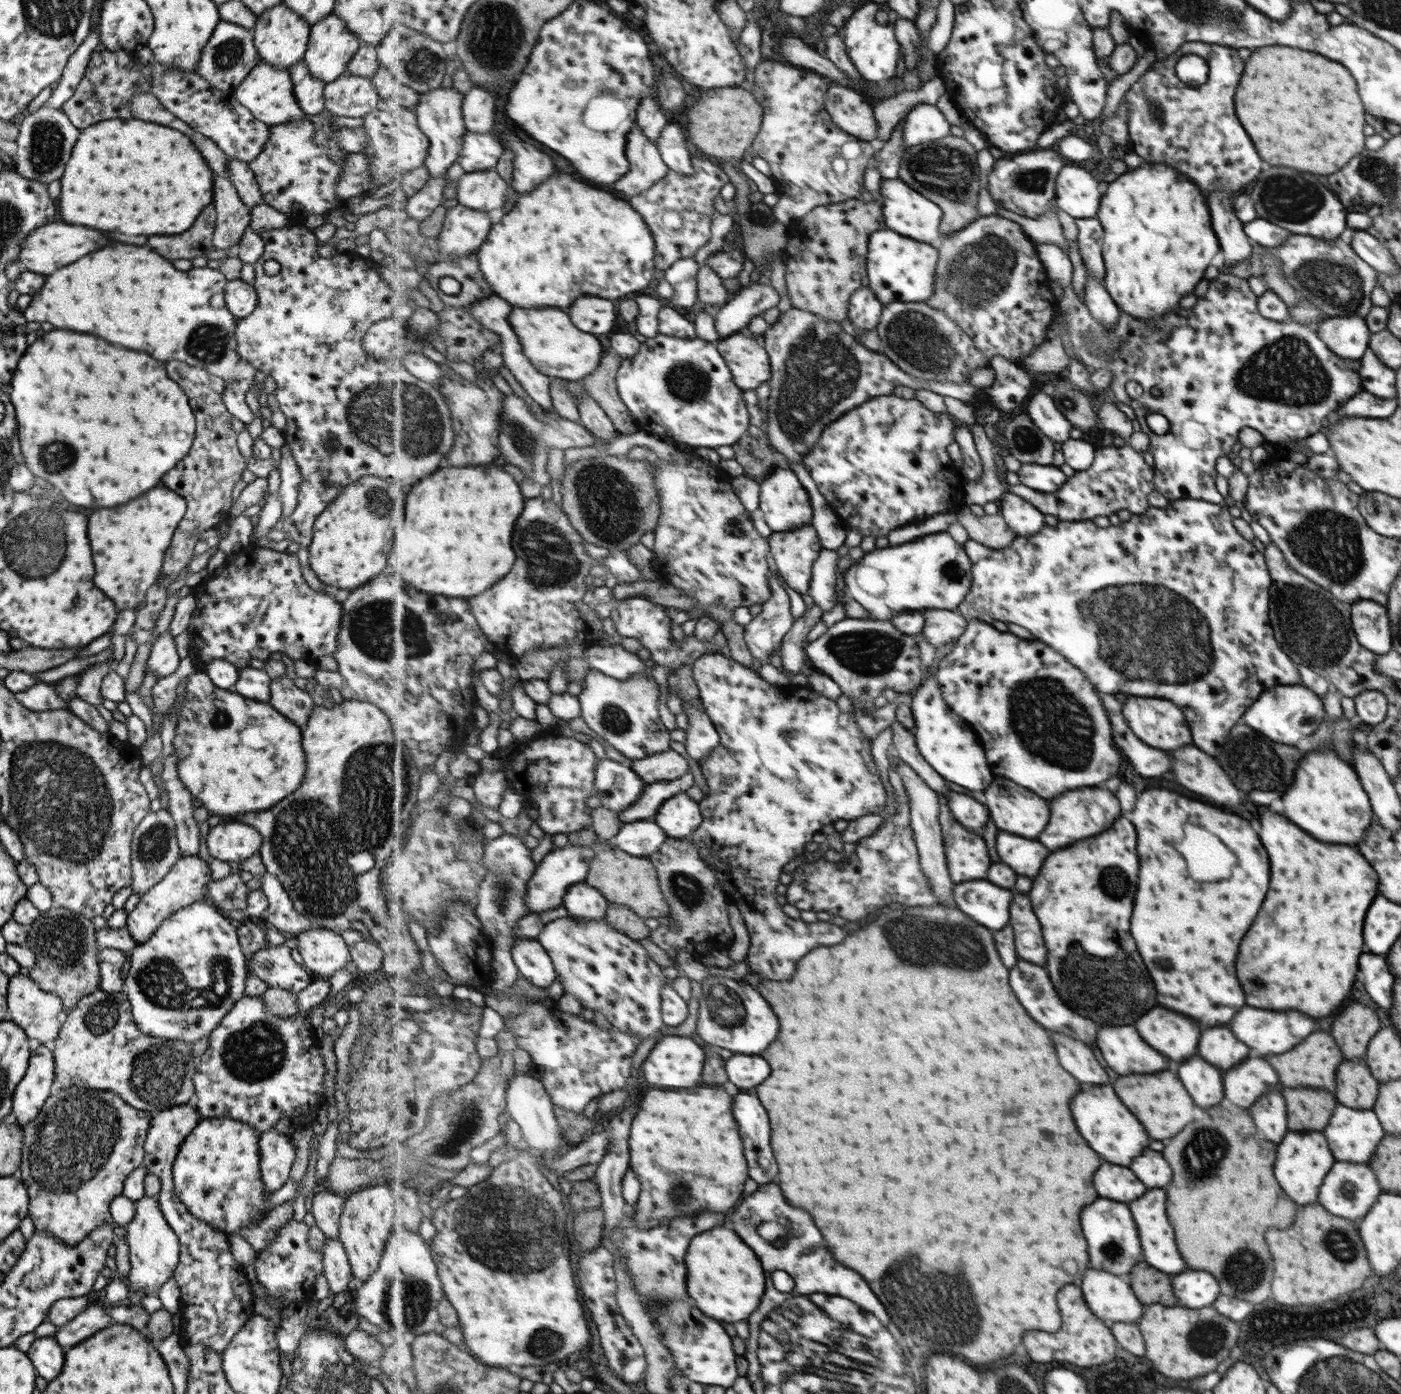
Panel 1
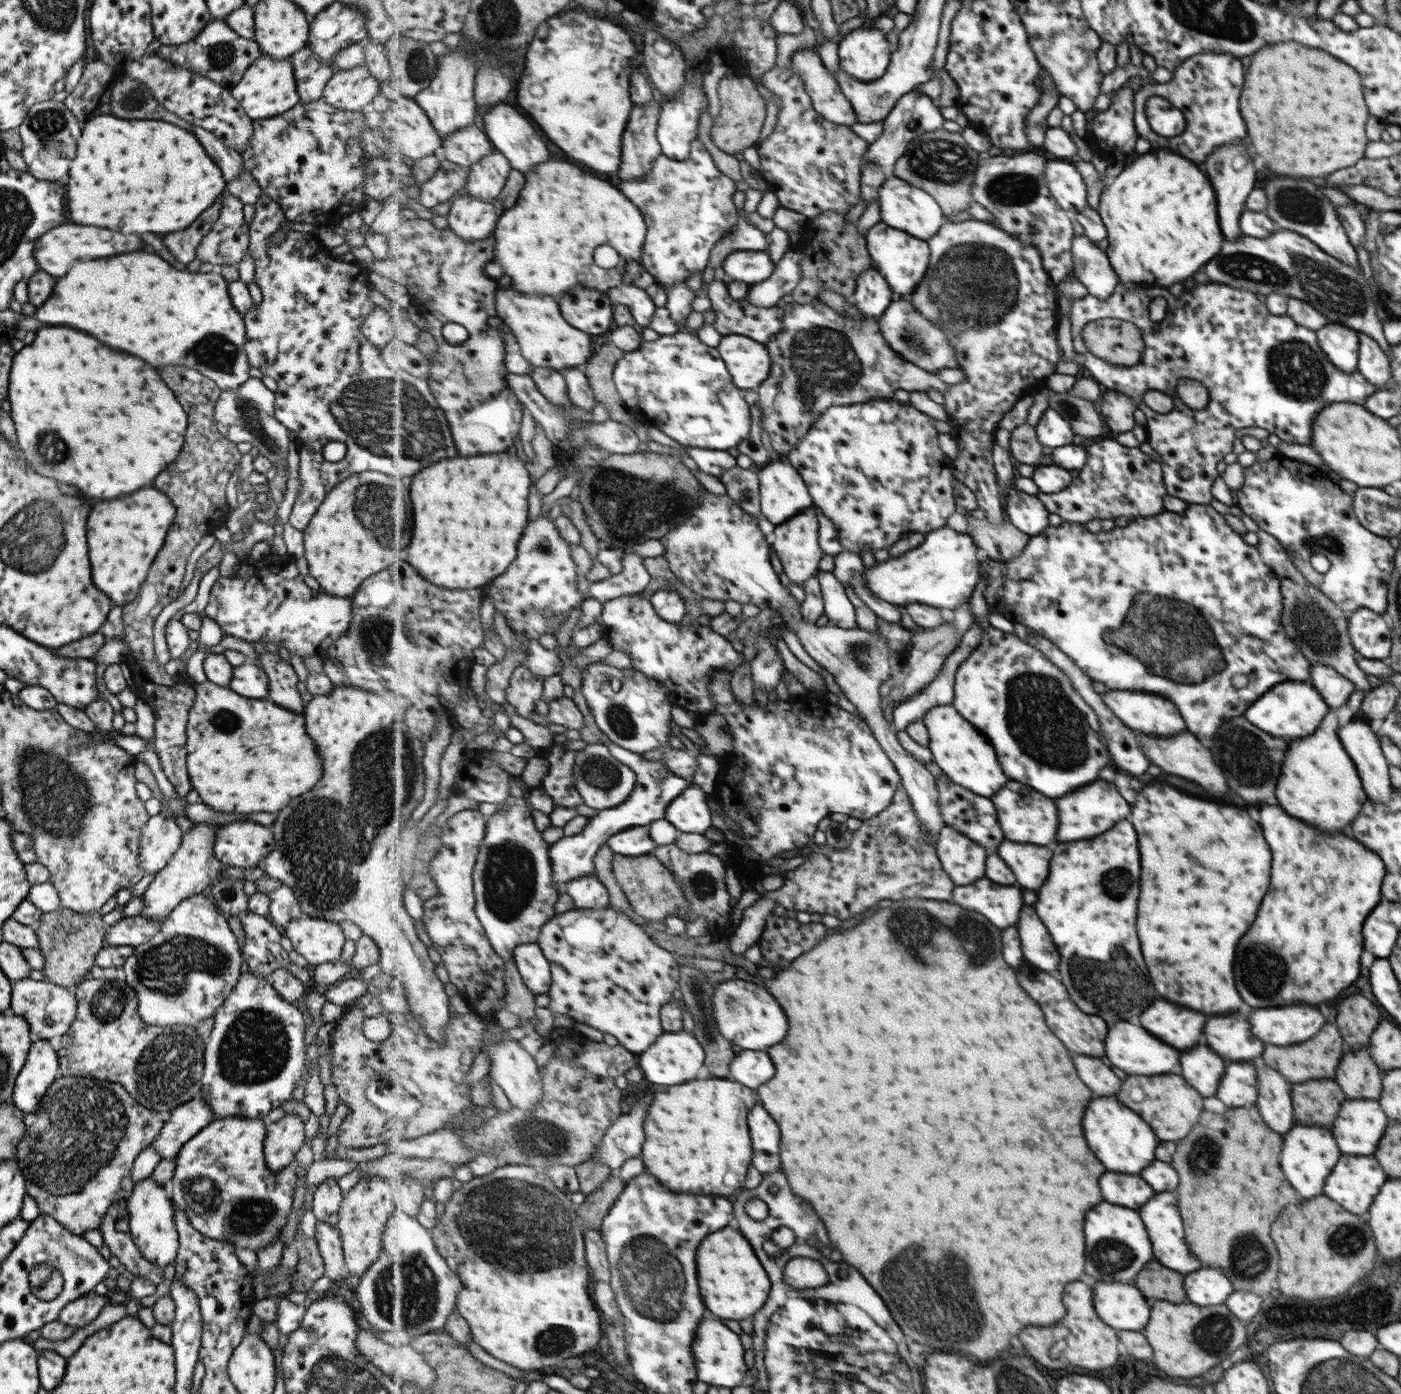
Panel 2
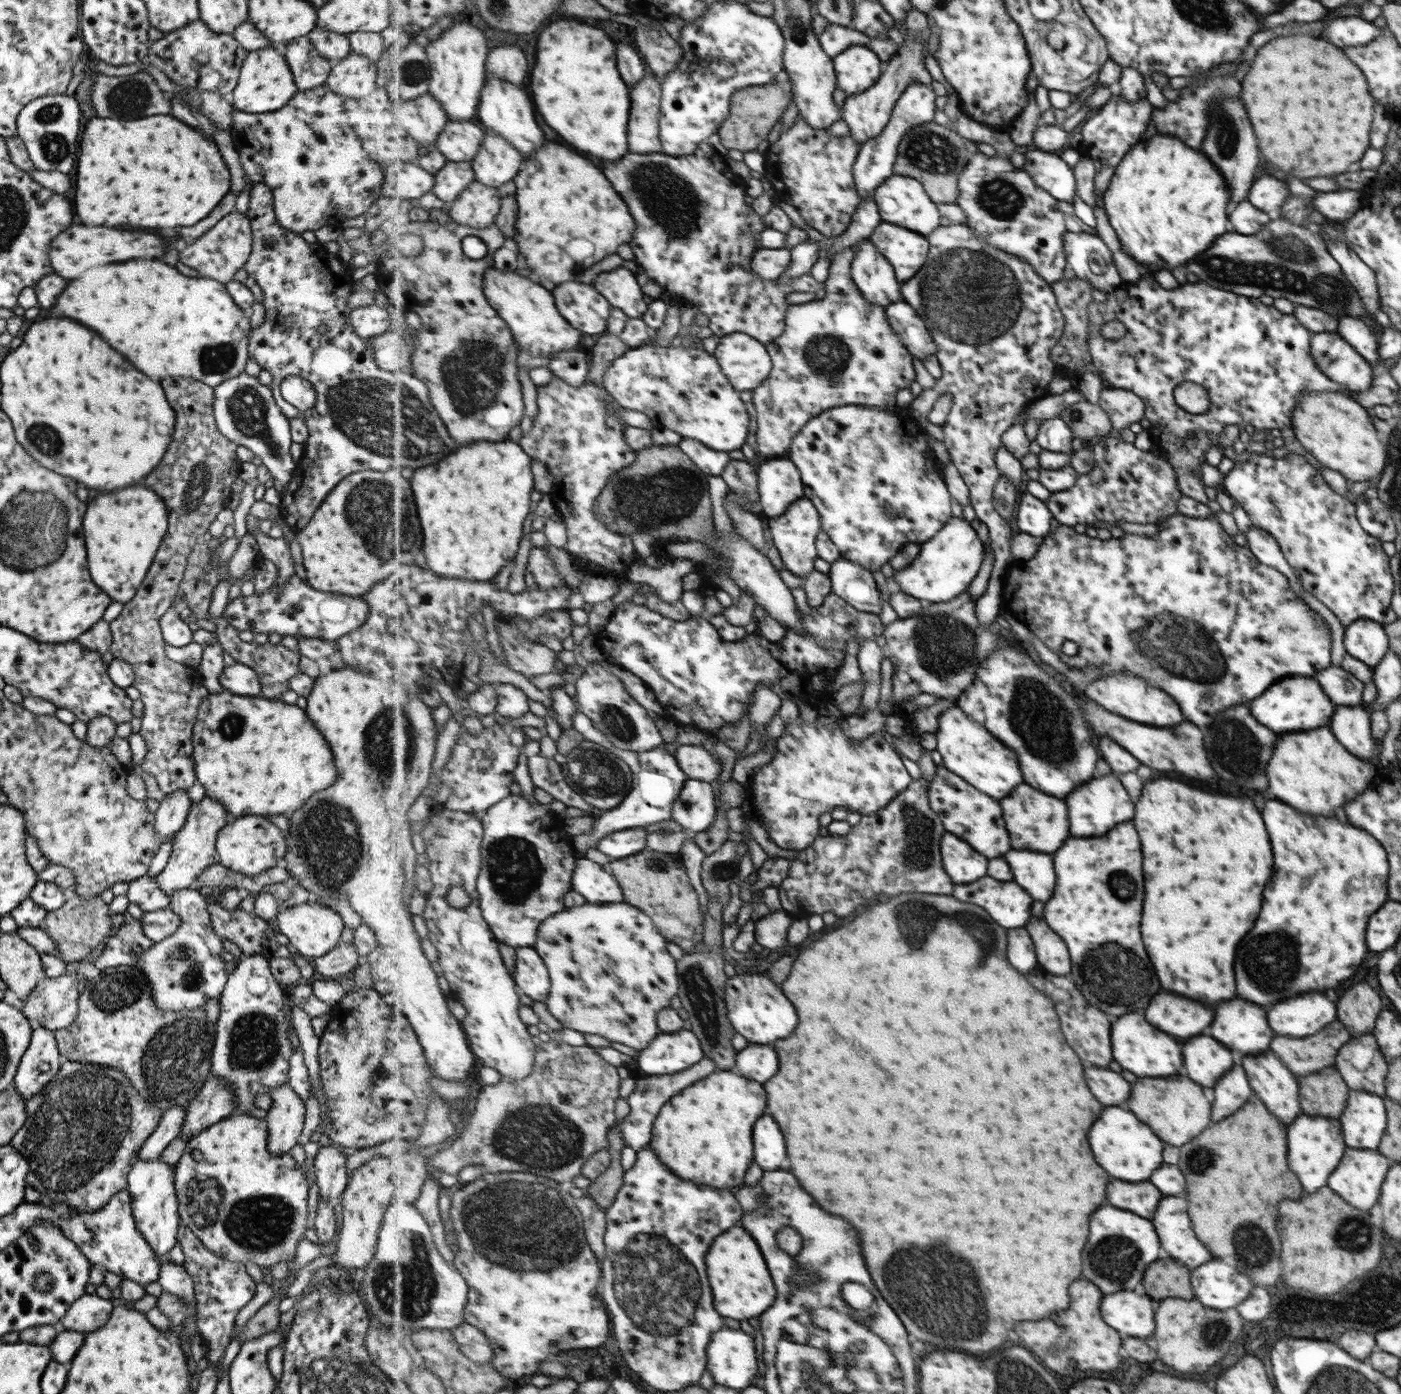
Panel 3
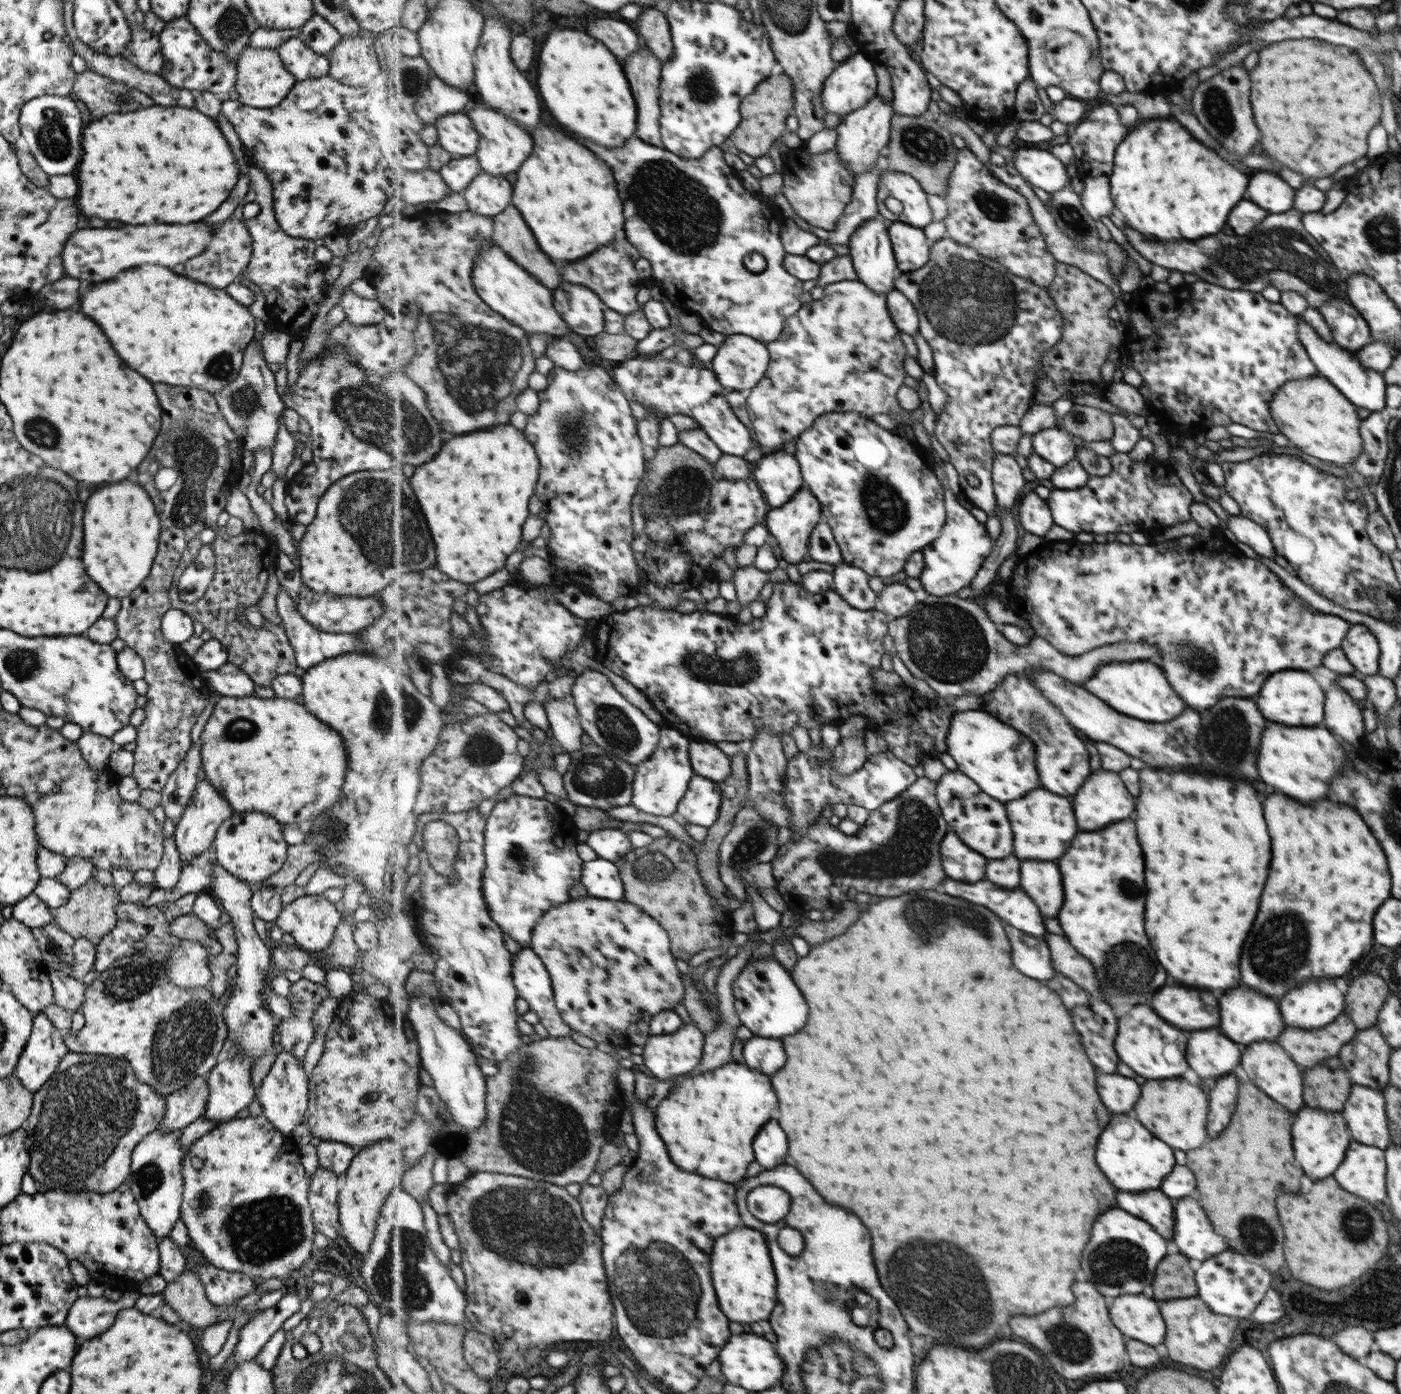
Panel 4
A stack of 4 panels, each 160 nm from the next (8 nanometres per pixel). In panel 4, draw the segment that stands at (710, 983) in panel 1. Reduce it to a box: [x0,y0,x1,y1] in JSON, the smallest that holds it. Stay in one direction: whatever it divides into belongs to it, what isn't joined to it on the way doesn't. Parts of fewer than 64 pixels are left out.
[733,953,809,1038]

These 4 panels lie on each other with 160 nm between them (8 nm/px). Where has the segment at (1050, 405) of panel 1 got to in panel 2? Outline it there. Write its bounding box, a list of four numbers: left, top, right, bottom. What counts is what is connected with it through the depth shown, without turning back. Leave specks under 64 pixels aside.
[1036,408,1072,450]

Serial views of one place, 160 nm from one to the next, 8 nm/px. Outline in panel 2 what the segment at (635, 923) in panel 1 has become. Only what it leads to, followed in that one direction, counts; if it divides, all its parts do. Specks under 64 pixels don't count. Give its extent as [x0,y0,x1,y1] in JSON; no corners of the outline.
[595,842,1105,1360]

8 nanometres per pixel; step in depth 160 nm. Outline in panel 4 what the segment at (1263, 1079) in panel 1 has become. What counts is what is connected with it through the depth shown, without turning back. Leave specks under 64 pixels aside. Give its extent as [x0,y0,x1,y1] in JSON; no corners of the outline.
[1209,1074,1237,1138]

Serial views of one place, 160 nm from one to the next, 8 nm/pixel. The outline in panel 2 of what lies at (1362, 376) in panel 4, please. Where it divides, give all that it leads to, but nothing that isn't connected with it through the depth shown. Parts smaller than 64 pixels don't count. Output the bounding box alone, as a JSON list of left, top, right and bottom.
[1316,323,1360,373]

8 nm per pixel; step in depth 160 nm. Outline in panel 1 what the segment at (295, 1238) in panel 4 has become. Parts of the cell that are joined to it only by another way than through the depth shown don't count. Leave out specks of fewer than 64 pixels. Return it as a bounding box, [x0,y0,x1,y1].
[171,1118,269,1236]

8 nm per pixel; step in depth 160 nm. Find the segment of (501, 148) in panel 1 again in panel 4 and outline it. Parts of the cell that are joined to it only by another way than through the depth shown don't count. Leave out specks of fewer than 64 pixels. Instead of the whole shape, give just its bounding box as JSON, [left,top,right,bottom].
[432,111,481,158]

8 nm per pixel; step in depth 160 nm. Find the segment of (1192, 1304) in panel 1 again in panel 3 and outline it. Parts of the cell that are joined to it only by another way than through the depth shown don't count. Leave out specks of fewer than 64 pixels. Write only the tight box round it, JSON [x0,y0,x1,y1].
[1191,1258,1253,1310]

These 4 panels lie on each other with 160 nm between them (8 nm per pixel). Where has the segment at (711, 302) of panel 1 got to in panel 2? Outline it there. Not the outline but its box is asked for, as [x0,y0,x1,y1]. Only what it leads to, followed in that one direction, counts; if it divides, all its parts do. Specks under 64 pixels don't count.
[710,208,770,269]

